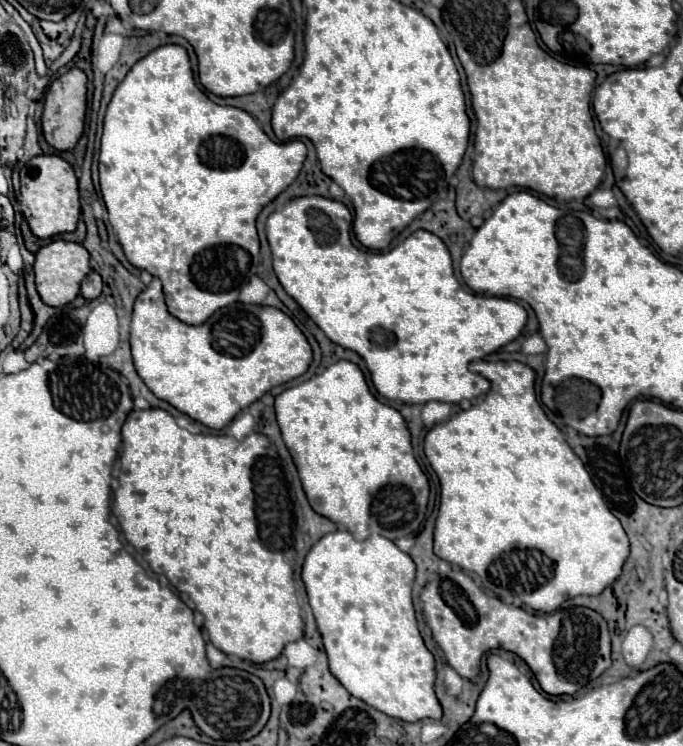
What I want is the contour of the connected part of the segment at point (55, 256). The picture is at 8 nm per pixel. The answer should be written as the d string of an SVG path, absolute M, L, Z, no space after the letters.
M56 239L56 241L44 245L36 253L36 263L34 263L36 289L42 297L42 301L50 307L62 307L62 305L72 303L76 299L76 295L80 293L80 283L88 275L88 271L90 271L88 251L80 243Z

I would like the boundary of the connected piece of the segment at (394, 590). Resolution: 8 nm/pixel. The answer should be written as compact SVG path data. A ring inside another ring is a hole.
M348 531L328 533L308 551L302 567L302 581L306 585L318 631L324 639L330 671L334 677L354 697L374 705L374 709L394 719L442 719L442 705L434 693L436 661L424 645L412 607L414 577L416 565L412 557L400 551L394 541L376 533L364 541L356 541Z

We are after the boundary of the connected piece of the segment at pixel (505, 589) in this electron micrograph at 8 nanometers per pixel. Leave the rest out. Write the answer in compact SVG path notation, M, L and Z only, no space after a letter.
M477 360L470 367L474 373L484 375L492 387L486 395L486 399L466 411L460 411L458 415L454 415L452 419L448 419L446 423L440 423L436 427L432 427L424 439L424 453L432 465L432 469L436 471L438 479L440 479L440 511L438 511L438 519L436 519L436 529L434 529L434 553L452 563L462 567L464 571L472 571L482 579L482 587L502 599L502 601L510 601L512 597L518 597L522 603L526 603L528 607L532 607L534 611L556 611L568 597L578 597L578 595L600 595L610 583L614 583L620 573L622 567L630 555L630 543L626 537L626 531L620 523L620 519L608 509L600 489L592 483L590 473L586 471L584 463L580 461L580 457L570 449L570 445L566 443L562 431L546 417L546 413L542 411L538 399L536 399L536 389L534 389L534 381L536 381L536 373L532 367L520 363L520 361L487 361Z

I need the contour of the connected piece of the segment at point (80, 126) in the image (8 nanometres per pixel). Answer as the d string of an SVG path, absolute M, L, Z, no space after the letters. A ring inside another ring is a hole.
M72 67L70 71L54 79L54 83L50 85L46 93L46 103L44 103L44 113L42 113L42 133L44 133L44 139L58 151L74 149L74 145L84 133L86 93L88 93L86 81L88 81L86 73L78 67Z

